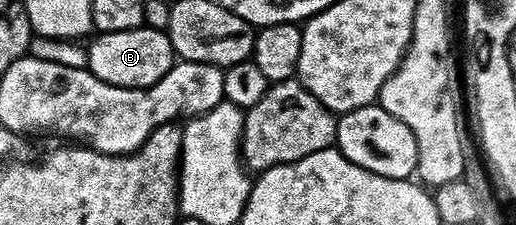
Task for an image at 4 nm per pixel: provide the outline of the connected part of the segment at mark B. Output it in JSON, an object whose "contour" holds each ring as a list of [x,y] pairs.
{"contour":[[[145,26],[134,30],[101,32],[92,42],[88,48],[86,66],[95,76],[102,78],[102,82],[110,82],[110,86],[149,88],[154,86],[154,82],[166,78],[178,60],[167,31],[158,28]]]}

